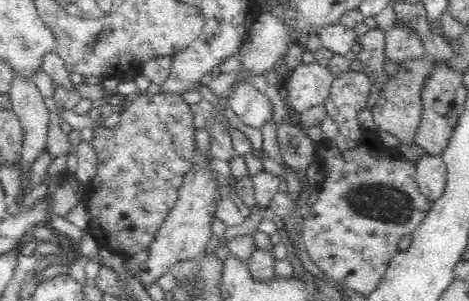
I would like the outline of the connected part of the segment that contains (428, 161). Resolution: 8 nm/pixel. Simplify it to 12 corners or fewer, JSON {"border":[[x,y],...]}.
{"border":[[442,155],[415,164],[418,190],[434,202],[446,188]]}

